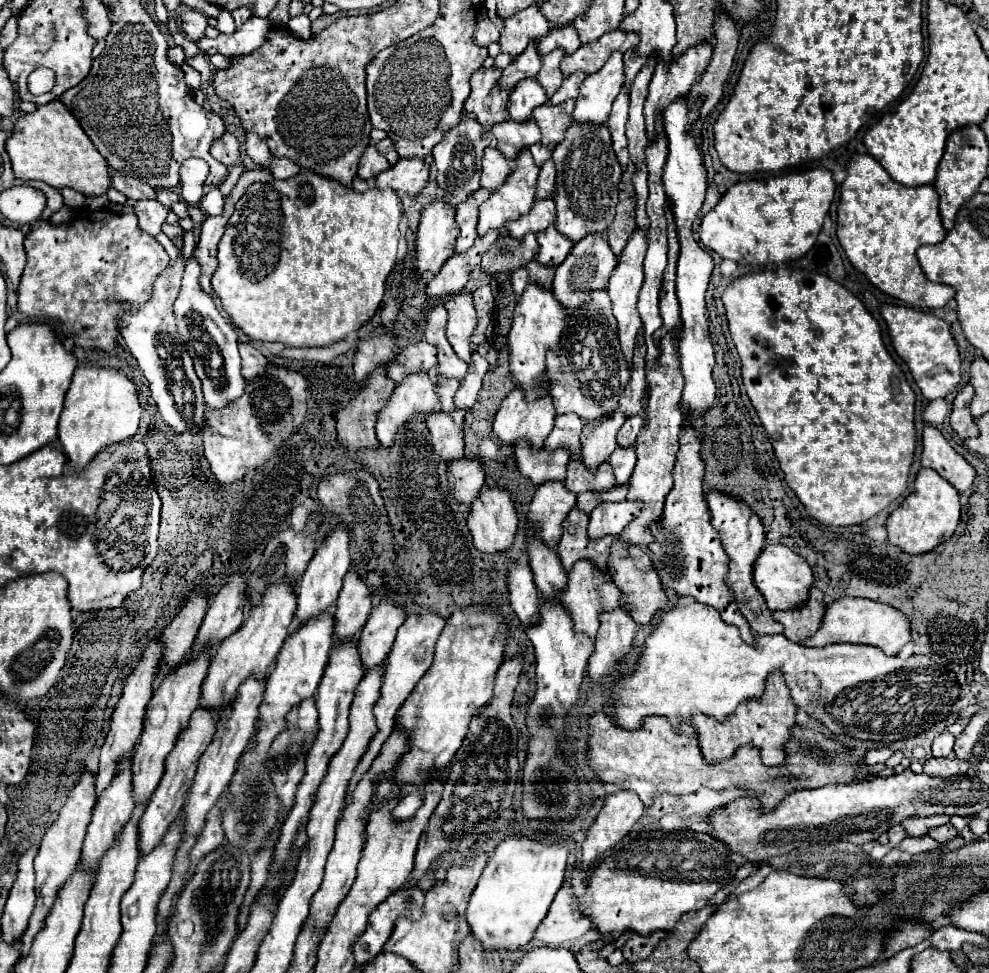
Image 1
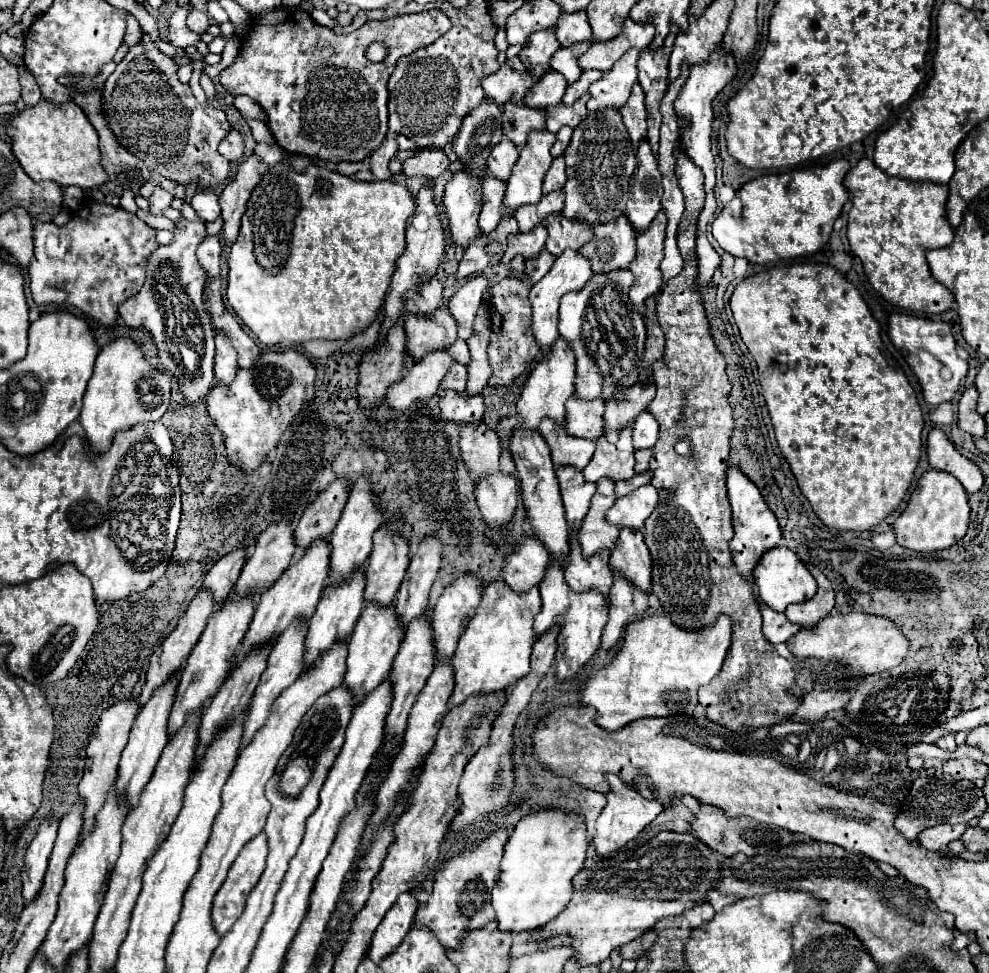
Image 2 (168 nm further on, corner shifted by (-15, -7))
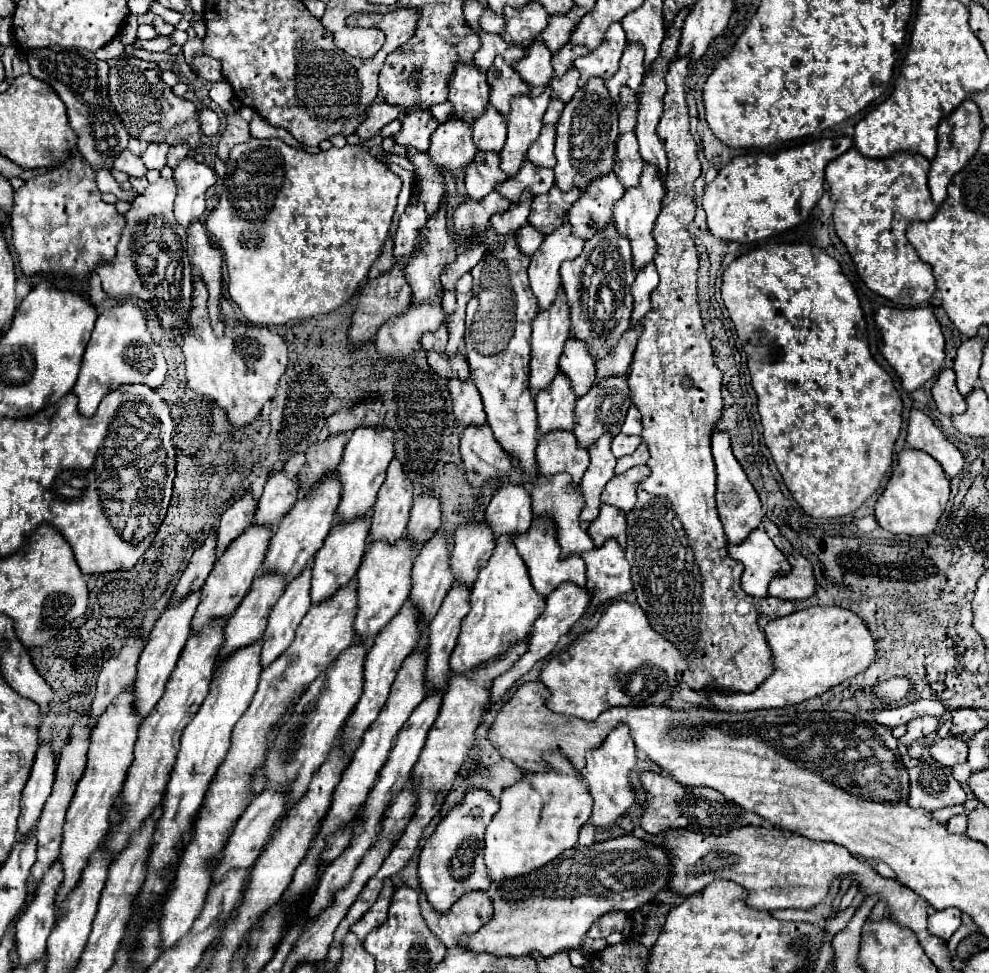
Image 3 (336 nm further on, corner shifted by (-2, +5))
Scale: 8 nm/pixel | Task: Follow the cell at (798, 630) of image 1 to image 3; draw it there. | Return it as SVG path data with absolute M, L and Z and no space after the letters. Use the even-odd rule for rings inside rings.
M764 517L762 523L764 523L766 533L770 535L770 539L778 545L778 549L786 555L786 559L792 565L792 569L786 575L776 577L776 579L770 581L768 595L770 597L778 597L778 599L786 599L786 601L812 597L814 589L816 589L816 581L814 581L814 575L812 575L810 561L804 559L798 551L794 551L790 547L790 543L782 537L780 529L768 517Z

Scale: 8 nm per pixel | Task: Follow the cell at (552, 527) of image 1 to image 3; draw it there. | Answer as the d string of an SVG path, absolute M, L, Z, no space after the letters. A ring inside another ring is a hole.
M552 431L552 435L538 435L536 461L542 475L570 473L578 483L588 467L588 451L578 445L572 431Z

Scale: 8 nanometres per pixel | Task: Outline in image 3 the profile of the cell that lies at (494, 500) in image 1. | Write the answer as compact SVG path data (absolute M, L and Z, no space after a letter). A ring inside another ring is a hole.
M488 423L482 427L464 427L460 437L460 453L466 477L474 487L482 487L484 481L496 477L508 477L512 471L512 459L494 439Z

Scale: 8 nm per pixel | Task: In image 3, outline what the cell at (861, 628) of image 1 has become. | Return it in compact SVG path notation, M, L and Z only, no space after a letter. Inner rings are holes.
M810 607L764 625L764 635L772 651L774 671L754 693L722 695L706 687L708 709L718 713L744 713L756 709L776 709L814 699L846 679L866 671L876 657L876 643L858 615L842 607Z

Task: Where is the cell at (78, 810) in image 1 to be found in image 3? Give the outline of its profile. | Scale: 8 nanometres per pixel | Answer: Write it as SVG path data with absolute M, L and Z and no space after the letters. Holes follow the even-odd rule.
M130 633L126 637L124 647L102 665L102 671L98 675L96 697L90 707L92 721L98 721L100 715L106 711L106 707L112 703L112 699L118 697L124 687L134 683L136 663L138 663L138 655L142 653L142 647L144 647L142 635Z

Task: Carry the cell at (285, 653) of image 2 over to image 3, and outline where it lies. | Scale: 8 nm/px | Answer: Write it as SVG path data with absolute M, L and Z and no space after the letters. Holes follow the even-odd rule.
M310 567L298 575L298 579L290 581L284 595L278 599L274 605L270 617L268 617L268 627L264 631L264 647L262 647L262 657L260 663L262 667L268 667L274 659L278 659L294 641L296 629L310 609Z

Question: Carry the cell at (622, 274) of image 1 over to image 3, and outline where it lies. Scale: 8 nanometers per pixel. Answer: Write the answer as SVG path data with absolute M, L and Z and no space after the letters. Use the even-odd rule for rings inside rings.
M646 163L644 171L642 171L640 185L626 189L626 193L618 199L618 203L614 203L614 223L620 231L620 235L626 237L632 245L632 257L634 257L634 267L636 269L642 269L648 261L654 259L656 241L652 239L652 229L654 229L654 221L660 213L660 203L662 203L664 193L666 193L666 189L664 189L664 183L658 175L658 167L654 169Z

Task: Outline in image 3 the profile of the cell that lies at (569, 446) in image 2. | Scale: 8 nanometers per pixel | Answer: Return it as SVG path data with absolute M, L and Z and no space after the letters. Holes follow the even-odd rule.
M562 371L550 381L550 385L542 391L538 391L536 395L536 413L538 413L538 429L540 433L550 433L550 431L572 431L574 429L574 401L576 395L570 387L570 379L566 379L566 375L562 375Z

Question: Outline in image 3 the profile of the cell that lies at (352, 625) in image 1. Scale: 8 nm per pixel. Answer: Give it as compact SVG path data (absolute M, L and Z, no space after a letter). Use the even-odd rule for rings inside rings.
M394 457L374 505L372 527L368 537L370 543L378 539L394 543L404 535L406 523L410 519L412 497L414 485L410 483L410 479L406 479L406 473L402 471L402 463L398 463L398 457Z

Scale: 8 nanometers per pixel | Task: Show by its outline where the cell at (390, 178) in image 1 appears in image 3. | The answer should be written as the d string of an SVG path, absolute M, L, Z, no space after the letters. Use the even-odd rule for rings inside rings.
M420 107L408 111L402 119L402 129L394 135L394 141L404 147L416 147L418 151L428 151L430 135L436 131L438 121L430 111L422 111Z

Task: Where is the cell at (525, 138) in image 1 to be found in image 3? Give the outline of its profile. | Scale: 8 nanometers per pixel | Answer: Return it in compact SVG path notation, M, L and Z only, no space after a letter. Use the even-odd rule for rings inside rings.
M502 57L494 59L486 75L488 75L488 85L490 85L490 105L494 105L502 115L508 115L512 95L530 93L530 87Z

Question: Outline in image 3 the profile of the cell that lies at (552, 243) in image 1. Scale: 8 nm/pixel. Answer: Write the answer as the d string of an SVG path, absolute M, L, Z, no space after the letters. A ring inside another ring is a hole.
M554 185L546 195L536 195L531 205L531 213L528 217L528 223L542 231L550 233L563 223L564 213L572 207L572 203L580 197L580 191L572 187L570 191L558 191Z

